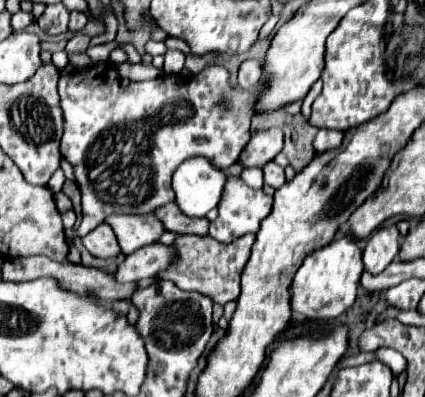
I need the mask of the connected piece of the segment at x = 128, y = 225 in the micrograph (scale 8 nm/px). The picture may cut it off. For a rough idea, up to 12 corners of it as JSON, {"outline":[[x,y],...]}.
{"outline":[[115,214],[113,226],[125,256],[157,242],[165,226],[153,214]]}

